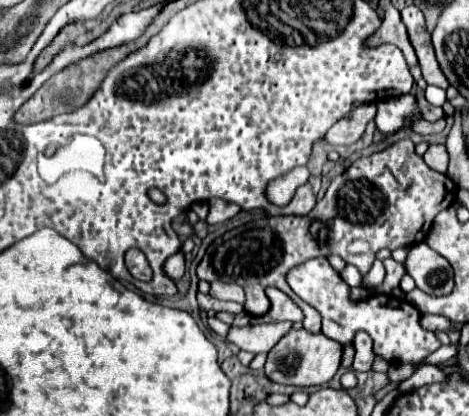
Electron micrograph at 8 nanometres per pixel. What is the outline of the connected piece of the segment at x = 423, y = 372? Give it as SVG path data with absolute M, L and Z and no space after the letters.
M424 365L420 367L410 379L402 381L398 387L402 393L410 393L414 389L420 389L424 385L430 385L430 383L446 383L448 381L448 375L440 369L440 367L432 367L432 365Z

